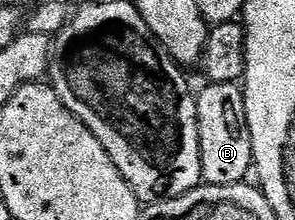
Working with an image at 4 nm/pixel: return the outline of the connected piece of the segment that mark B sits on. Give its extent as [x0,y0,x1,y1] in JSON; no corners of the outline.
[196,82,254,186]

